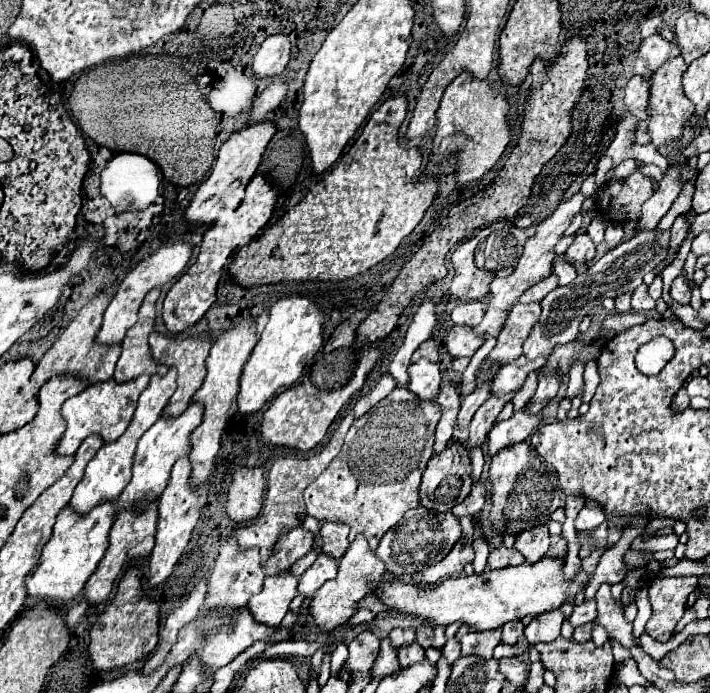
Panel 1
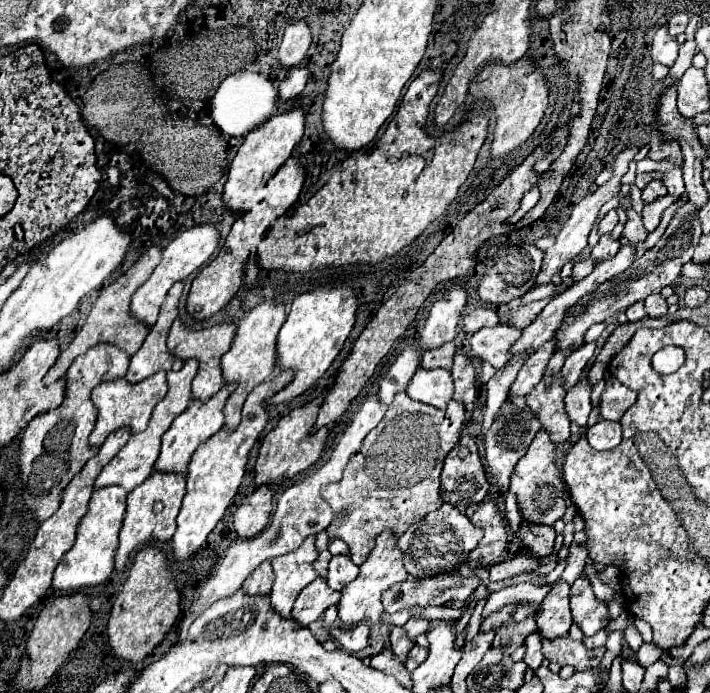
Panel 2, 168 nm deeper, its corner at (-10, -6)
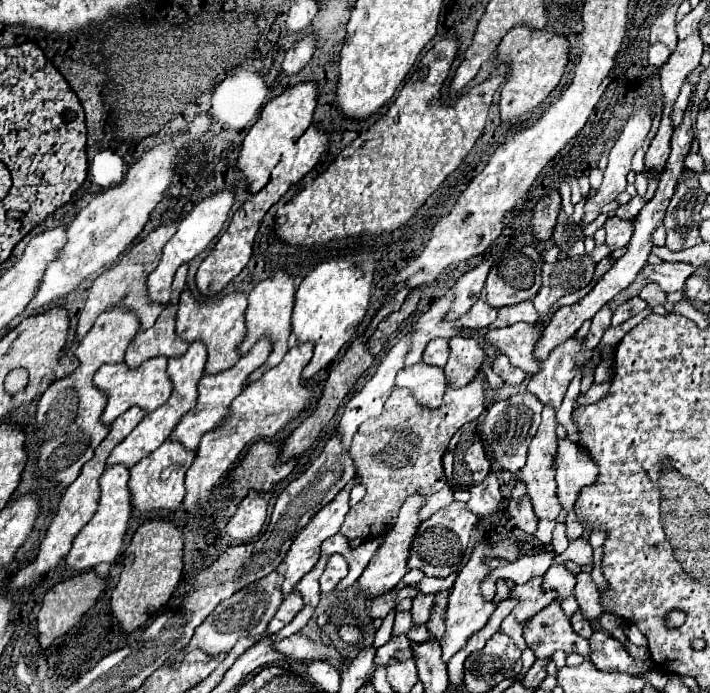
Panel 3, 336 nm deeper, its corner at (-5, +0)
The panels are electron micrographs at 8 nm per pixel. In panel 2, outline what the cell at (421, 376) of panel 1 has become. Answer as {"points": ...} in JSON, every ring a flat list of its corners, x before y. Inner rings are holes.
{"points":[[418,367,418,371,414,373,412,381,406,387,406,393,414,401,432,405,436,409,446,409,448,401,452,399,452,393,454,393,450,371,446,371,446,369,428,371,428,369]]}

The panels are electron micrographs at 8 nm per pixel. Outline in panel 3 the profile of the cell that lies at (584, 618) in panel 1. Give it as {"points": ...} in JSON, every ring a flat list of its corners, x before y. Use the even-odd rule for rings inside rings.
{"points":[[589,573,577,575,577,585,573,589,573,597,579,603,579,611,583,613,583,617,587,621,599,621,599,617,605,613,605,609,601,605,601,593]]}

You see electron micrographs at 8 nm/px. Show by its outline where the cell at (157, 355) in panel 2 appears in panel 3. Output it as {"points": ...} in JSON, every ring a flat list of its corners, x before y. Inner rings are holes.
{"points":[[181,265,175,273,173,291,167,307,161,311,161,315,157,317,151,329,137,333,135,339,131,341,125,355,125,365,129,369,137,369,141,363,153,357,181,357,187,351,189,343,177,339,175,335,175,311,179,295,185,287,185,275,187,275,187,265]]}

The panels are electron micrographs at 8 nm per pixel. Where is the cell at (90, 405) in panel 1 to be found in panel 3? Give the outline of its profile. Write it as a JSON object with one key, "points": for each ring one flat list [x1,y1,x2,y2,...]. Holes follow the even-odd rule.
{"points":[[153,357,151,361,143,363,137,369,129,369,125,363,103,365,93,377,93,383,97,385,97,389,107,395,107,405,105,405,105,411,101,413,101,423,111,425,121,413,125,413,131,407,141,407,145,413,151,413,157,407,161,407,169,399,173,389,165,373,165,367,167,367,167,357]]}

